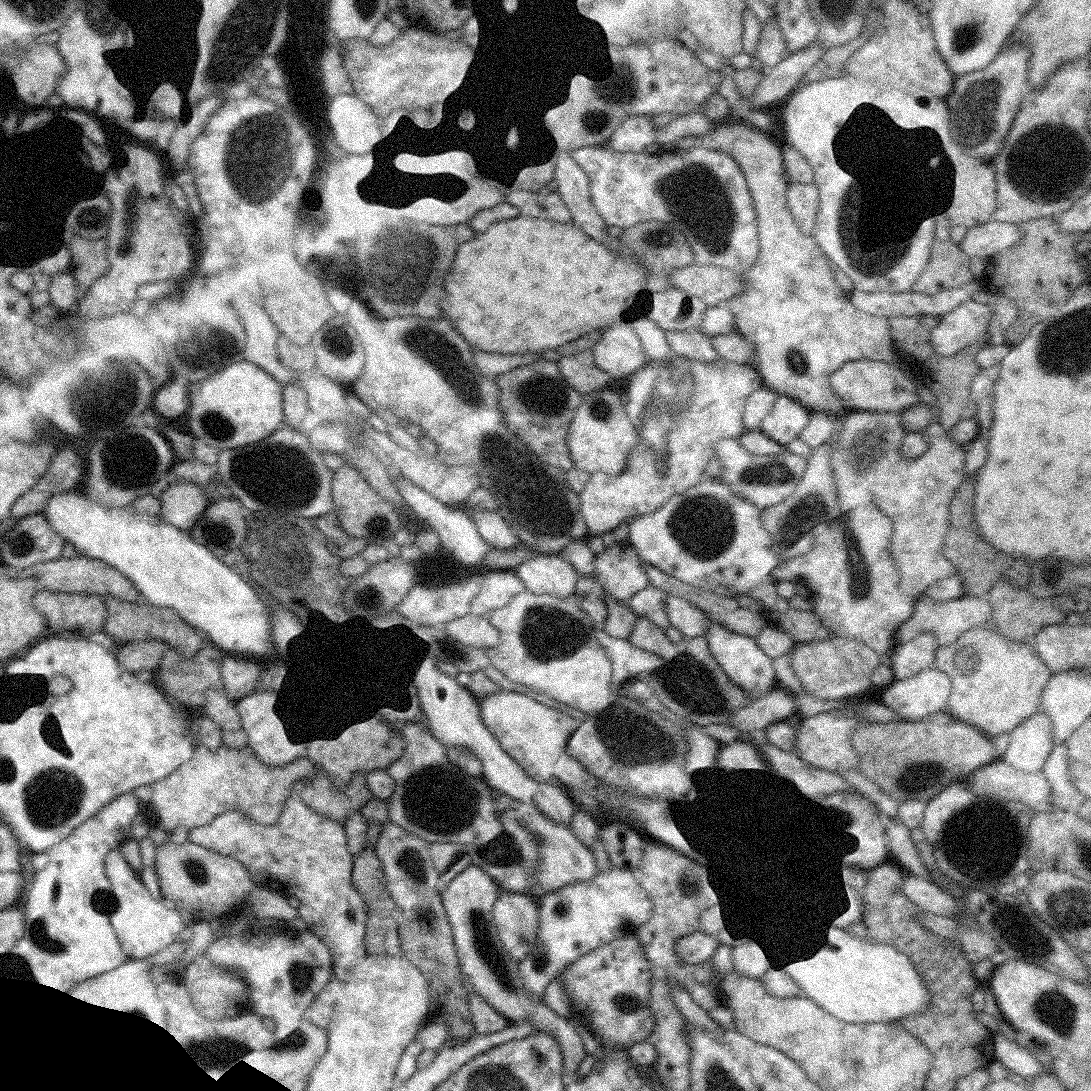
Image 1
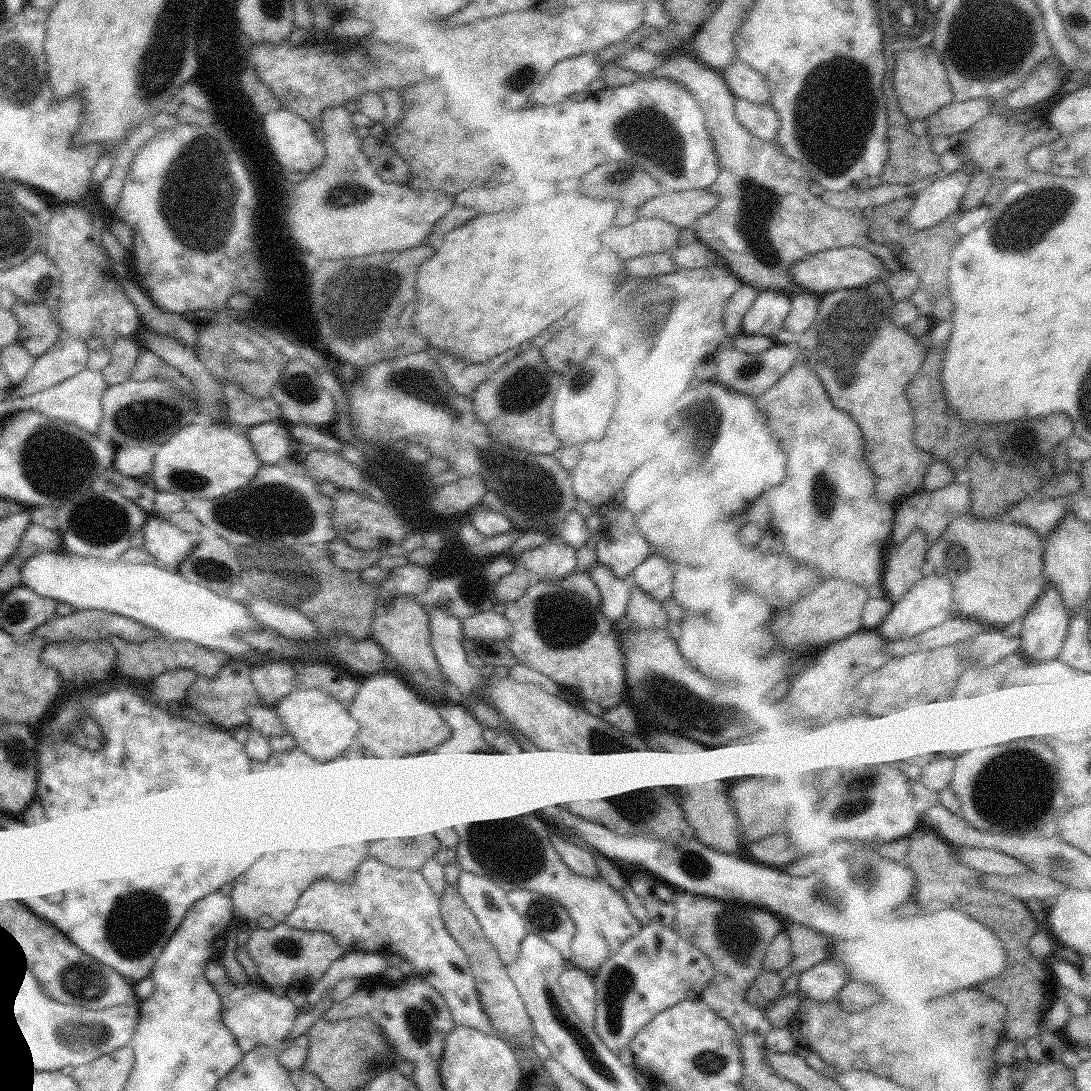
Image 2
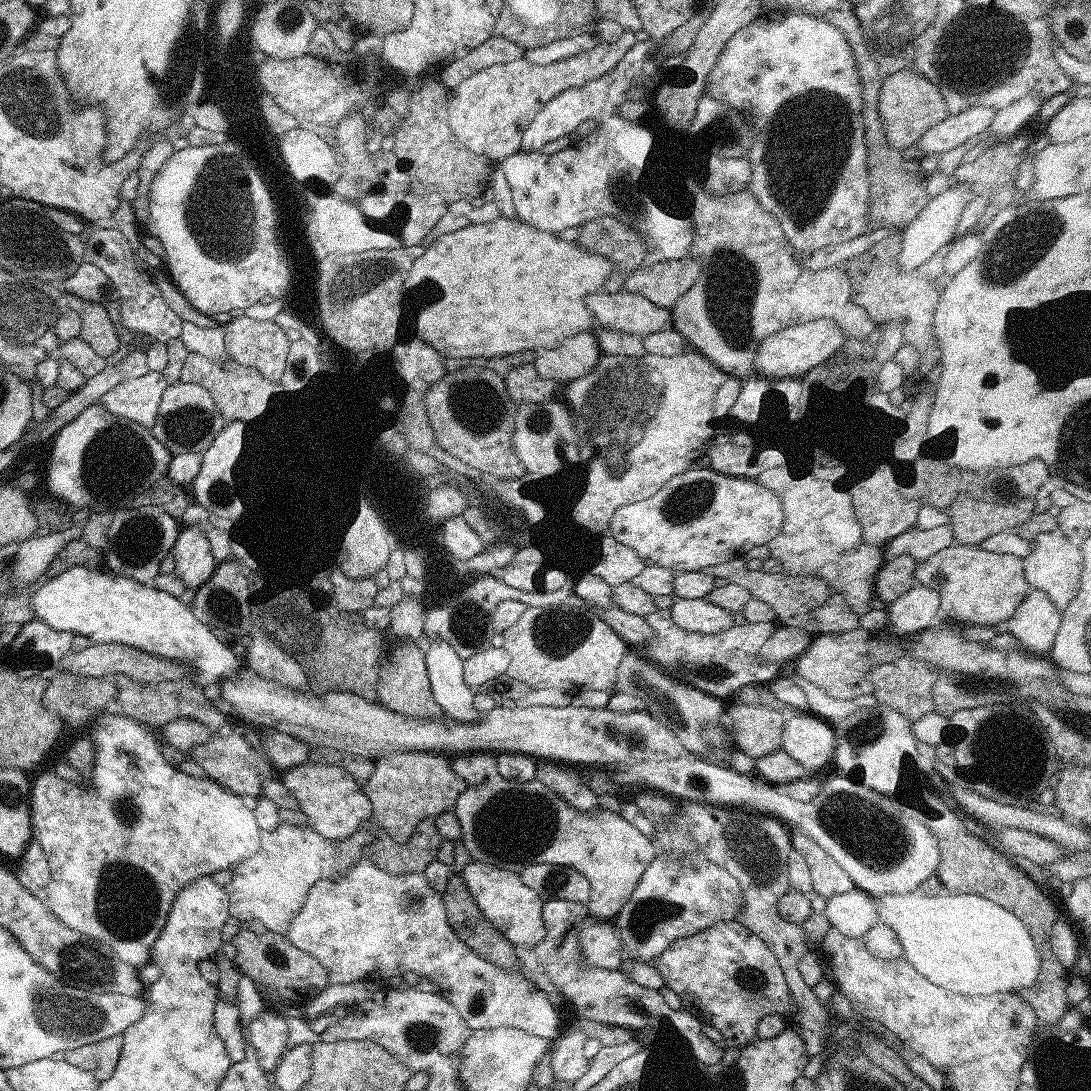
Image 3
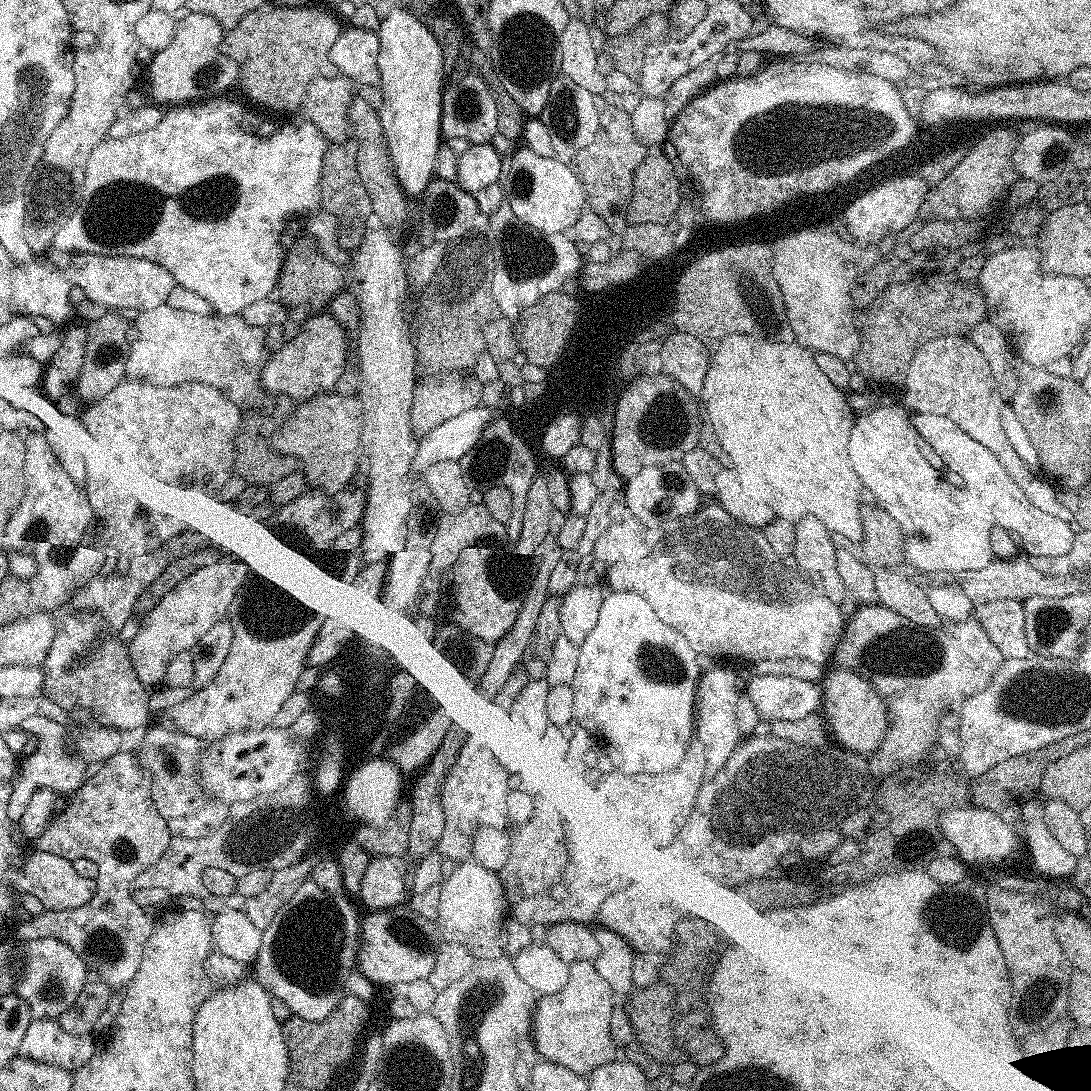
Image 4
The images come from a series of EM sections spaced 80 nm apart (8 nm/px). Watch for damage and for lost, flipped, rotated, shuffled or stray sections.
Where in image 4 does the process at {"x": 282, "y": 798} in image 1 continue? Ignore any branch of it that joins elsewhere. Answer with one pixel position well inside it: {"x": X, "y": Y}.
{"x": 173, "y": 350}

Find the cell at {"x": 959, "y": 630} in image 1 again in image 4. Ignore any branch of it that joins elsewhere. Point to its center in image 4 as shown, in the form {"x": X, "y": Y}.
{"x": 615, "y": 965}

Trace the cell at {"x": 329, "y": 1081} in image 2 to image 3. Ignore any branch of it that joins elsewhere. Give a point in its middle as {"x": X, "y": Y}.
{"x": 354, "y": 1082}

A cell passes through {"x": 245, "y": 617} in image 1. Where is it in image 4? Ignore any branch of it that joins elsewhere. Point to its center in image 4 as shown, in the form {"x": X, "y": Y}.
{"x": 410, "y": 64}

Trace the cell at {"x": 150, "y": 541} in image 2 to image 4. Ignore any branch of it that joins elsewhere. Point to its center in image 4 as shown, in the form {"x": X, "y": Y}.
{"x": 482, "y": 166}

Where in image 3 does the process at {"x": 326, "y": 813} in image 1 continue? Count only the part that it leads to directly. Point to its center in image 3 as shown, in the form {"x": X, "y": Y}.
{"x": 414, "y": 856}

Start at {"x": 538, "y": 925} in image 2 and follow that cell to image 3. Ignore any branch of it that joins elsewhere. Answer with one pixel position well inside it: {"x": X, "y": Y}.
{"x": 555, "y": 882}

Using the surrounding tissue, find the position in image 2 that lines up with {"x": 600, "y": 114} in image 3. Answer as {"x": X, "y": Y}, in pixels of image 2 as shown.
{"x": 624, "y": 67}

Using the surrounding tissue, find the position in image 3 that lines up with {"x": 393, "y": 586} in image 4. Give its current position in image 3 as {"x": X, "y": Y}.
{"x": 556, "y": 742}

